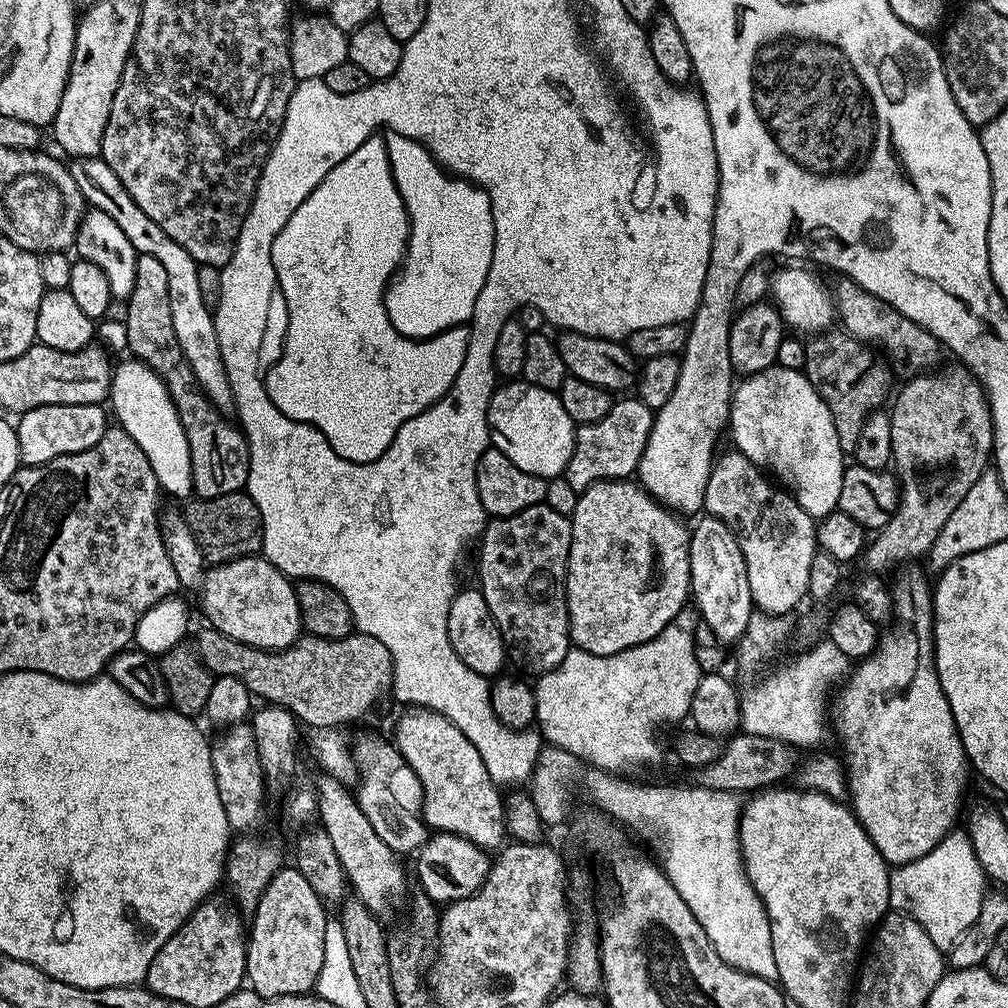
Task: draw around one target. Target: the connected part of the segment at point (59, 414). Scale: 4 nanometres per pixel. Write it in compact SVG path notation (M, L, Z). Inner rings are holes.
M47 404L23 413L19 420L20 424L15 425L18 450L21 461L28 466L86 450L98 443L110 427L109 413L98 404Z

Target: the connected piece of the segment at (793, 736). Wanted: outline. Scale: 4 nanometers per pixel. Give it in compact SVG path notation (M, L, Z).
M821 640L817 648L798 657L789 666L788 672L776 672L761 684L754 685L752 692L743 693L740 705L743 731L762 738L778 738L797 750L812 750L823 745L820 743L824 740L824 720L826 724L832 684L839 685L849 675L850 661L832 640Z

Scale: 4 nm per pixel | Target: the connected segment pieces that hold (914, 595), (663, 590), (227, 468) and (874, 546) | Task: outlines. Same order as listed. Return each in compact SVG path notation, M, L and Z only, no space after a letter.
M904 566L895 573L896 581L891 581L890 589L892 592L892 610L894 619L891 621L888 633L879 637L876 649L871 656L859 661L855 665L854 671L843 681L840 693L837 691L834 696L834 703L830 708L830 720L836 723L836 732L844 739L844 752L846 757L846 779L848 782L848 796L850 797L850 807L852 813L858 818L858 822L866 830L866 834L878 846L882 858L889 866L899 866L909 864L922 854L928 854L946 838L948 833L957 827L956 819L960 816L960 807L964 804L964 791L968 788L968 772L970 765L968 755L964 753L962 738L956 730L954 714L950 710L950 702L940 685L940 679L936 673L936 641L932 638L932 594L933 585L928 584L929 573L920 566Z
M635 479L627 480L600 480L597 484L591 484L585 492L579 493L577 505L570 517L572 521L572 541L570 542L570 558L568 559L568 577L564 583L564 589L568 595L568 635L571 643L582 651L599 656L618 654L627 648L638 646L642 642L650 642L675 616L685 611L690 600L690 558L688 557L688 541L690 539L689 525L684 525L679 515L671 508L665 508L660 501L655 500L645 488L640 487Z
M137 255L136 257L137 269L134 275L134 290L129 294L126 299L128 305L128 317L124 320L124 332L128 335L128 348L135 359L143 362L147 368L154 370L154 374L158 374L158 378L162 378L162 382L166 386L166 390L170 394L170 398L174 402L174 406L178 410L178 418L182 422L182 430L186 430L186 442L190 446L190 462L192 463L192 473L194 474L194 482L192 487L195 495L200 498L214 498L222 494L230 494L231 492L241 491L248 482L248 439L244 437L243 431L235 423L232 424L228 421L229 417L225 413L220 412L218 409L208 401L208 396L200 389L198 378L194 376L194 370L190 370L190 362L186 362L186 354L182 354L182 346L178 346L178 338L174 334L174 321L170 319L170 294L168 293L168 284L166 282L166 270L162 266L162 262L158 262L158 258L150 258L149 256Z
M952 362L949 368L945 366L937 367L935 370L925 372L919 376L914 376L903 381L904 389L896 396L896 401L890 407L890 415L892 418L892 425L890 426L890 438L892 439L892 458L895 467L900 467L898 471L898 483L900 485L900 504L896 508L896 513L890 518L890 522L885 528L879 529L875 533L876 536L871 537L870 543L865 547L862 553L862 561L869 568L869 573L880 574L876 572L891 573L897 566L907 565L909 562L916 562L919 558L927 557L931 547L934 546L935 539L938 538L939 531L946 525L947 520L953 514L954 510L958 508L958 504L962 502L962 498L970 491L970 486L974 485L978 476L982 474L984 468L989 467L990 457L993 455L994 449L992 447L992 411L988 405L988 398L984 391L983 384L980 383L977 377L973 376L963 364L959 362Z

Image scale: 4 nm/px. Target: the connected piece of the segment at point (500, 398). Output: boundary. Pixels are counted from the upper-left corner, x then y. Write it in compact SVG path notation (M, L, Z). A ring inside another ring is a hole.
M516 378L504 382L493 391L488 403L488 438L491 447L498 449L518 470L526 470L526 474L534 474L545 478L563 477L564 468L570 462L570 454L574 450L577 425L572 423L570 414L566 414L566 406L562 406L559 395L550 390L542 390L542 386L524 383Z

